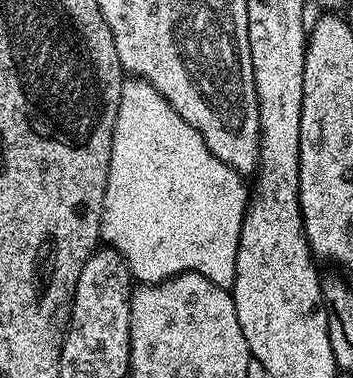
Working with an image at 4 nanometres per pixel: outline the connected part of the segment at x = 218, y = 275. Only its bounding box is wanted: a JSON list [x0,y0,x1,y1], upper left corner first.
[102,80,248,289]

